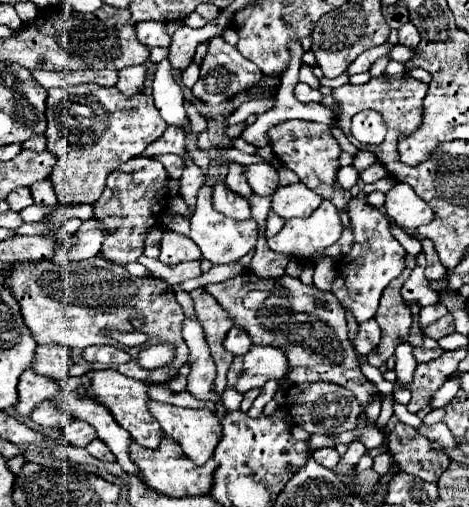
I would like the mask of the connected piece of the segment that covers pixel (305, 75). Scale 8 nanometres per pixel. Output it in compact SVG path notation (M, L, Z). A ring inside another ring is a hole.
M301 66L299 80L301 80L301 82L305 82L305 84L309 84L313 90L319 90L319 88L321 88L319 80L313 76L313 72L311 72L311 68L309 68L309 66Z

